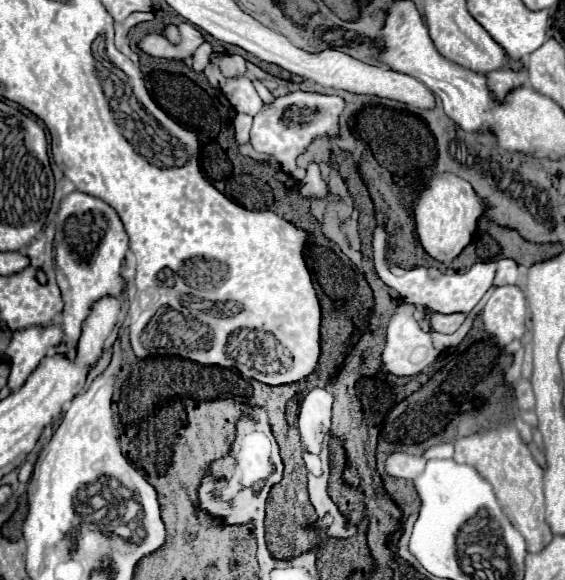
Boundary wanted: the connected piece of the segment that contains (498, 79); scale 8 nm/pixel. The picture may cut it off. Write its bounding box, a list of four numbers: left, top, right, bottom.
[486,69,528,99]

